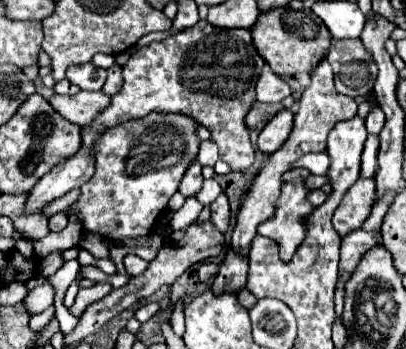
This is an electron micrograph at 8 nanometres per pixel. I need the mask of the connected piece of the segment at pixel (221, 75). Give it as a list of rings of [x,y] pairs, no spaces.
[[[200,20],[192,28],[180,30],[166,40],[152,42],[136,50],[130,60],[122,66],[124,86],[112,96],[108,110],[100,112],[92,124],[84,126],[82,146],[72,160],[64,160],[44,176],[32,190],[28,198],[28,212],[36,212],[48,202],[64,196],[66,192],[80,188],[94,174],[96,138],[102,130],[114,128],[126,120],[142,118],[154,112],[176,112],[192,116],[198,124],[212,132],[212,140],[220,148],[220,160],[232,170],[244,172],[254,164],[254,148],[250,144],[250,132],[244,124],[244,116],[256,102],[254,86],[256,78],[264,68],[264,60],[252,44],[250,30],[224,30]]]

